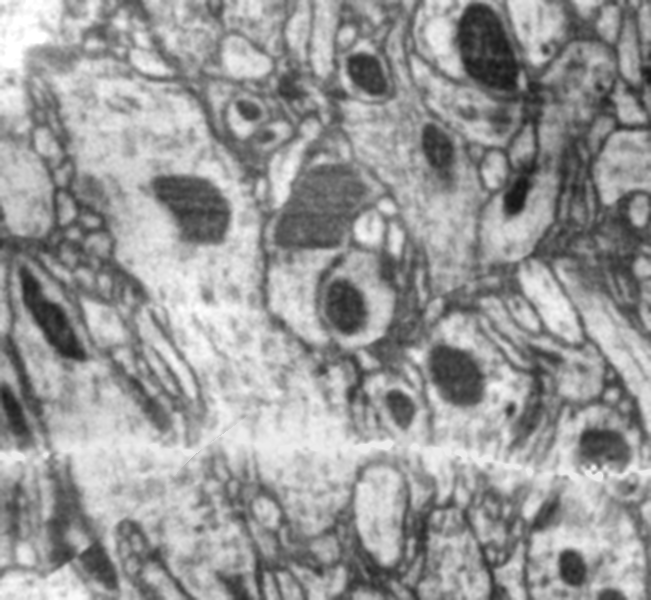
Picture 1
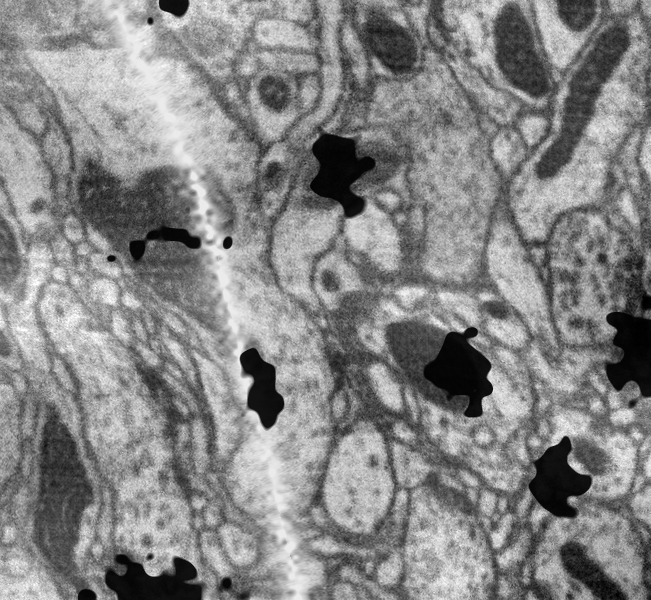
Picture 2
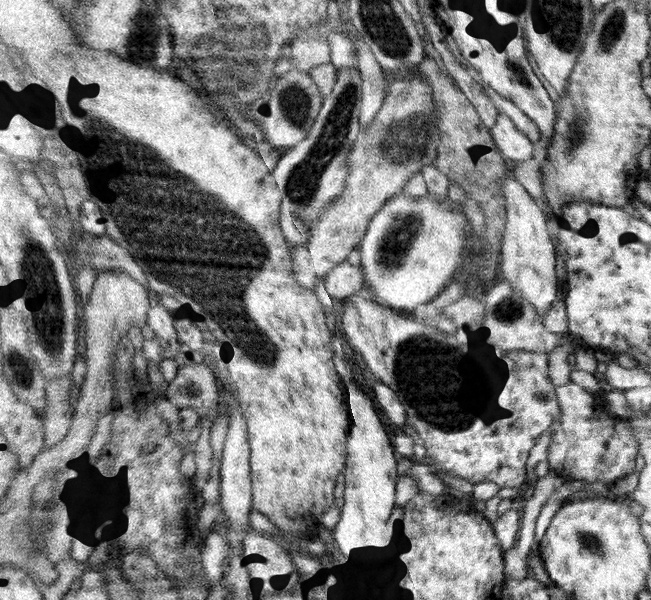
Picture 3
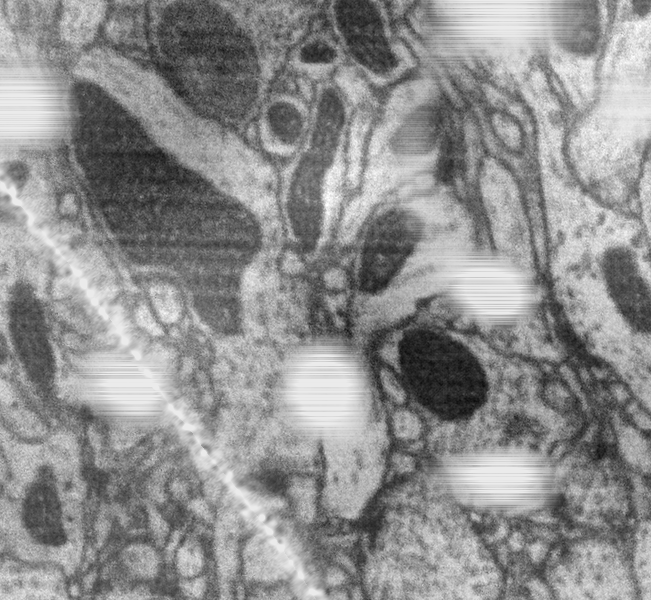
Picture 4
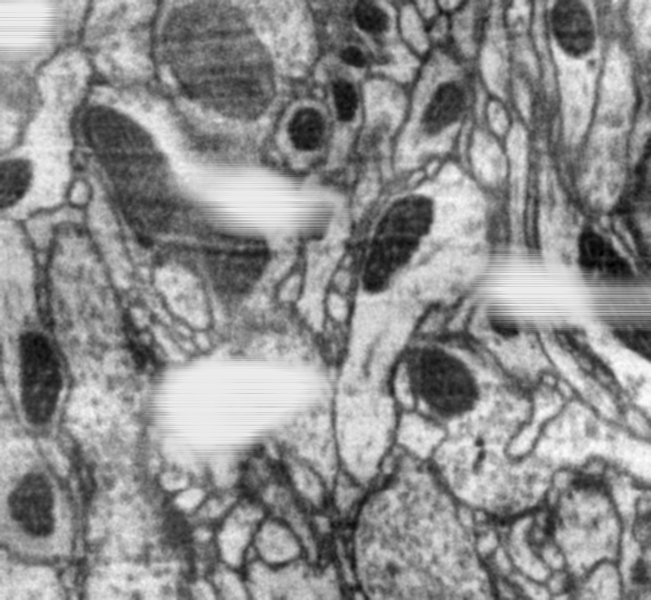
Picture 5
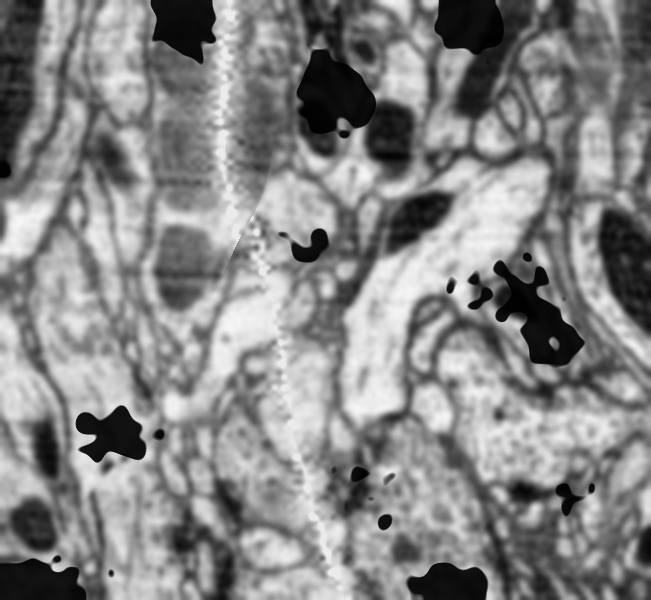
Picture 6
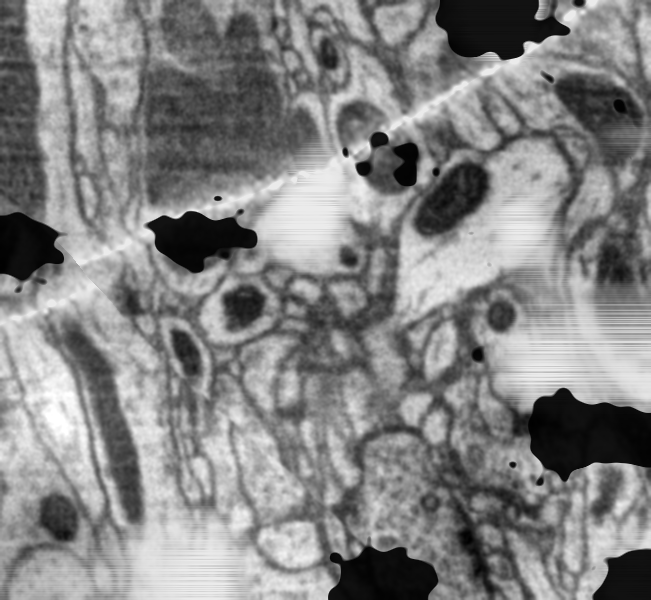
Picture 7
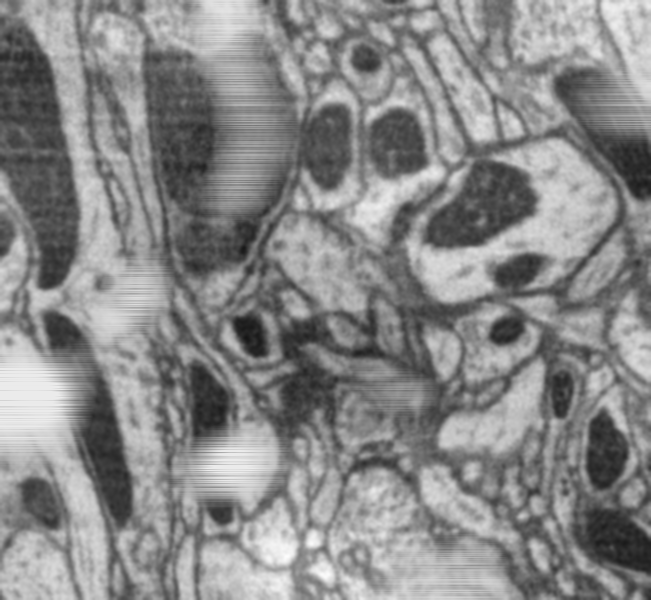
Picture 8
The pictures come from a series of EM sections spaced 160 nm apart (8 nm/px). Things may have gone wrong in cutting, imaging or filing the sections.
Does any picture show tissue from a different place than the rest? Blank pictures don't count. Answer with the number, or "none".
none

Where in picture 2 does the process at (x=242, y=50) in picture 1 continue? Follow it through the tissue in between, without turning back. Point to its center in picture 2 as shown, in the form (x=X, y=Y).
(x=271, y=34)

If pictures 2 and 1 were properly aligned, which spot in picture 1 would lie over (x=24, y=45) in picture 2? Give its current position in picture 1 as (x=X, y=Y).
(x=11, y=35)

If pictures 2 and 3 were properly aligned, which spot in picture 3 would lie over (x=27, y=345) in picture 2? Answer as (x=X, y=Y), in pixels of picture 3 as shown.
(x=52, y=377)

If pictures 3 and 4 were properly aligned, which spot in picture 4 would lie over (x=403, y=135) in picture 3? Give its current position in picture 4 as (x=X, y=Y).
(x=392, y=152)

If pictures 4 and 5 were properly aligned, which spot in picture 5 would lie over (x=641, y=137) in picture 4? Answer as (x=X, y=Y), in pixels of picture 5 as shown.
(x=626, y=133)

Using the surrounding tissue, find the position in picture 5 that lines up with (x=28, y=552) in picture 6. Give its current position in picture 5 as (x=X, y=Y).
(x=22, y=538)

